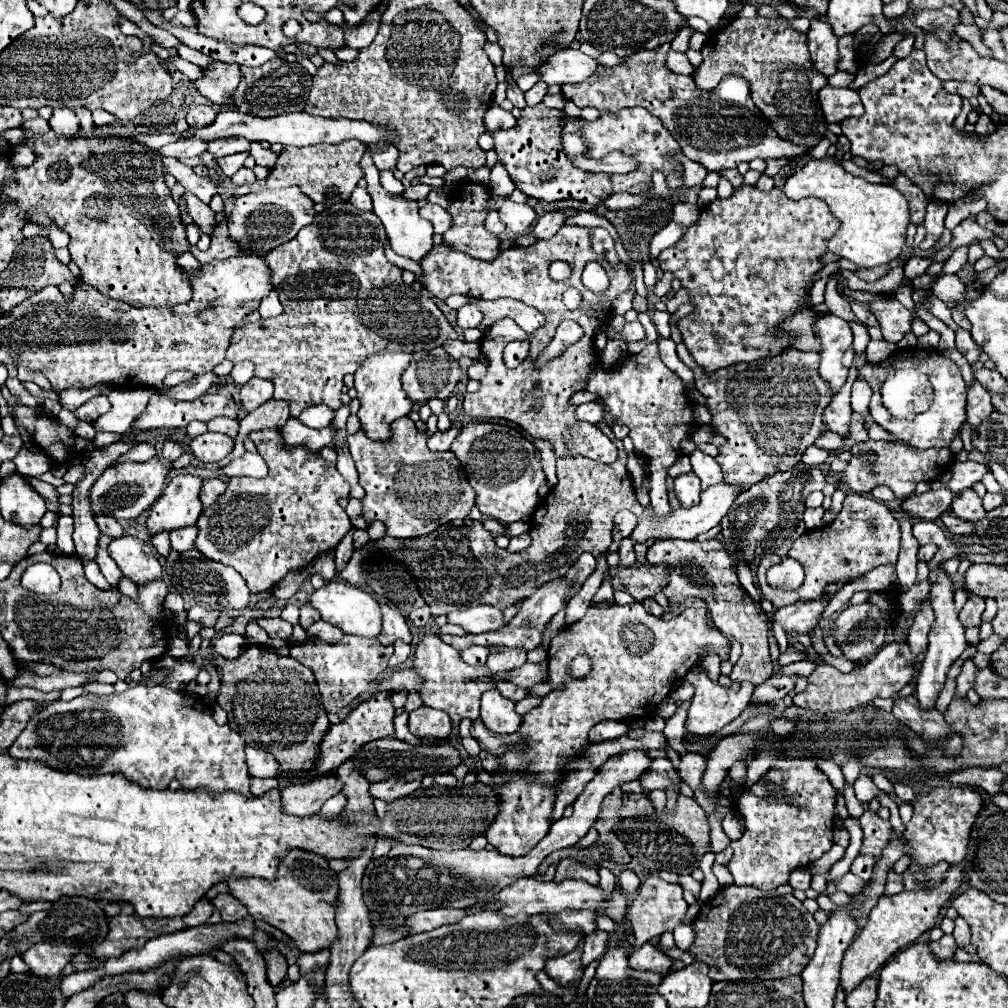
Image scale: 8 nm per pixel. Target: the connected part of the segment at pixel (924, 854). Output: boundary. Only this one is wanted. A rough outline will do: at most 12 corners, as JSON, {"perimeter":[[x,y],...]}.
{"perimeter":[[938,786],[914,802],[912,862],[962,862],[982,796]]}

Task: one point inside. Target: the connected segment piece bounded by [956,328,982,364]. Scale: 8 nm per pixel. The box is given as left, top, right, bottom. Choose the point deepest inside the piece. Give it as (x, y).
(964, 343)

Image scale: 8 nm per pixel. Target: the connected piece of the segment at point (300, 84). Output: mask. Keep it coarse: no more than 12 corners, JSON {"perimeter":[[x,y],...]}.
{"perimeter":[[272,58],[240,66],[232,104],[260,118],[302,112],[312,76]]}

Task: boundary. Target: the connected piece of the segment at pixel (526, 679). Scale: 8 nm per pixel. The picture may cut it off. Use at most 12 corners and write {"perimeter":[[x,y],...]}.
{"perimeter":[[528,664],[494,674],[494,682],[510,680],[518,687],[530,690],[547,681],[548,668]]}

